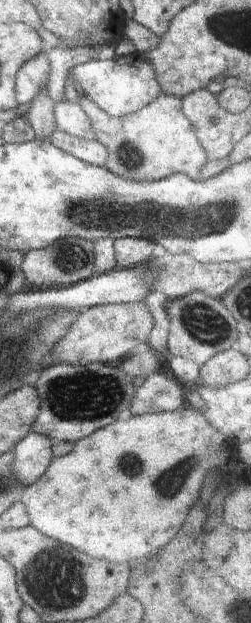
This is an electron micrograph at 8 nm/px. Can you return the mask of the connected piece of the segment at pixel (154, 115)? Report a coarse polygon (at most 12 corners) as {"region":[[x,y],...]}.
{"region":[[78,90],[105,168],[201,180],[207,154],[182,100],[159,94],[113,118]]}

